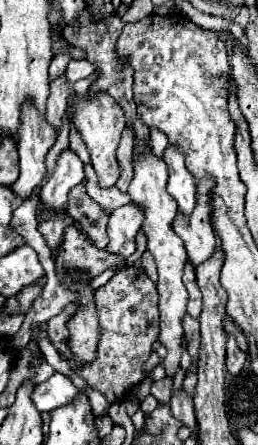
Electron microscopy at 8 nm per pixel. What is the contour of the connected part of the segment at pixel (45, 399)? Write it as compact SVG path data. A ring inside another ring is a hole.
M55 373L49 381L43 381L33 391L33 403L39 411L53 411L59 405L67 405L77 395L77 387L71 383L69 377Z

